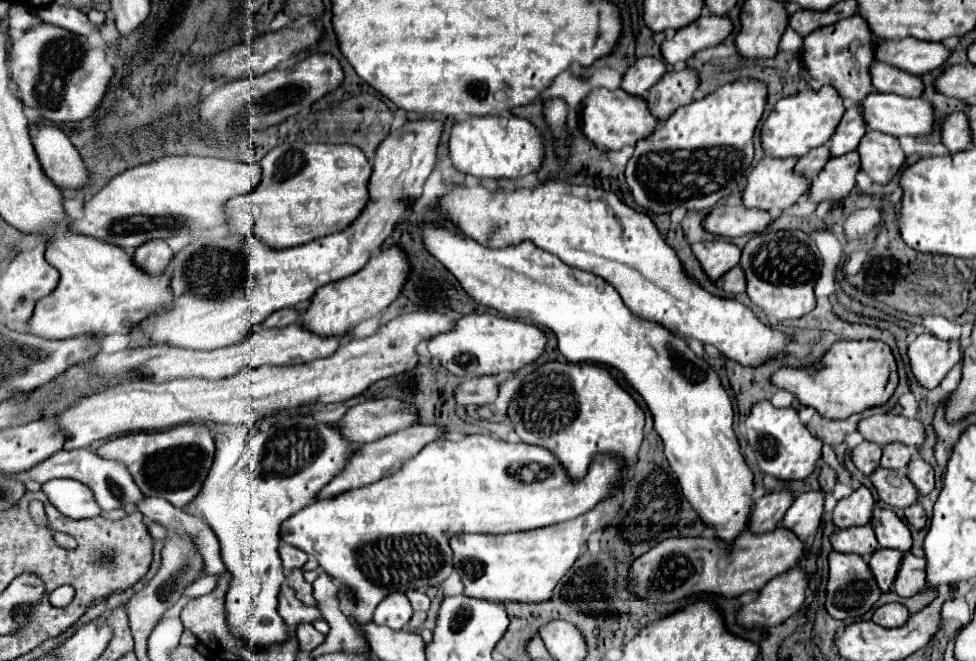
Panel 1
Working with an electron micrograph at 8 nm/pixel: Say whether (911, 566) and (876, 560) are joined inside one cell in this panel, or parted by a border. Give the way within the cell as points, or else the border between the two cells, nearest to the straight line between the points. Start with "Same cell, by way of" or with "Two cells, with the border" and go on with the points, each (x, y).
Two cells, with the border (893, 590), (893, 584), (896, 582), (896, 577), (898, 576), (898, 571), (900, 571), (900, 567), (905, 554)

